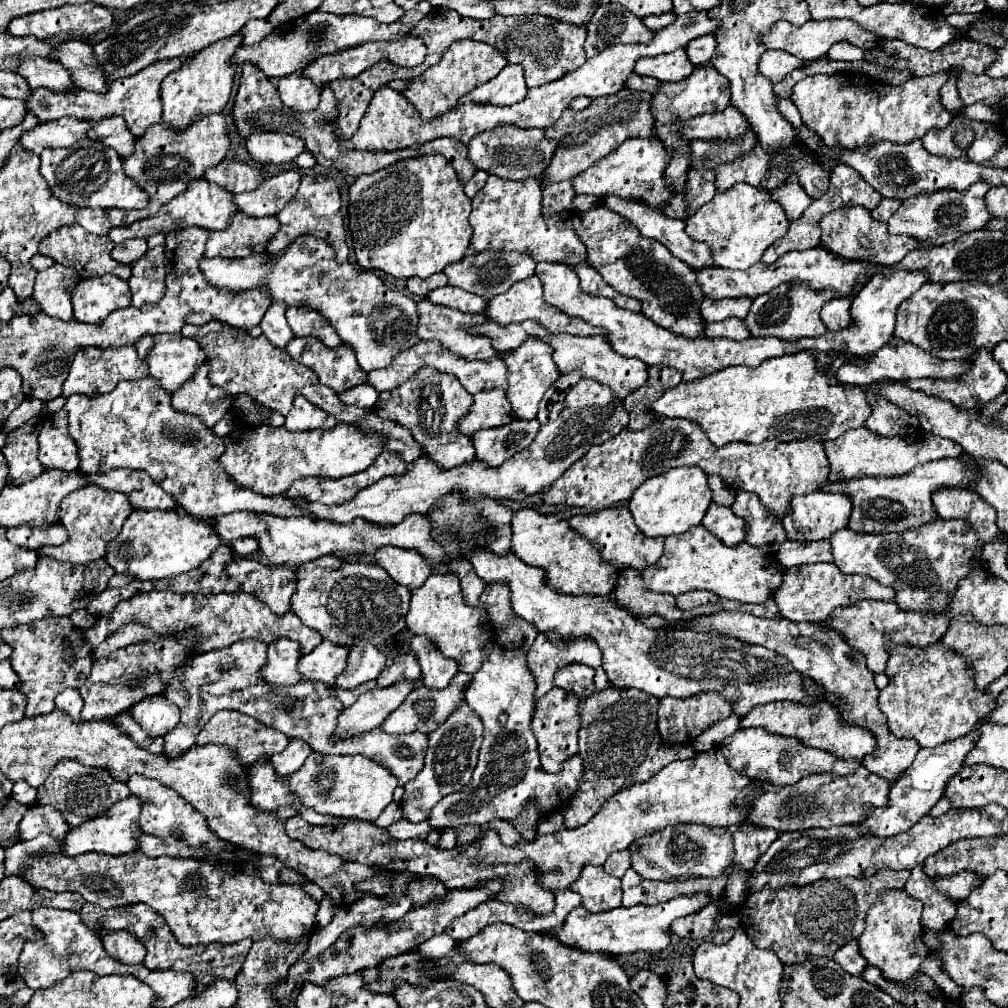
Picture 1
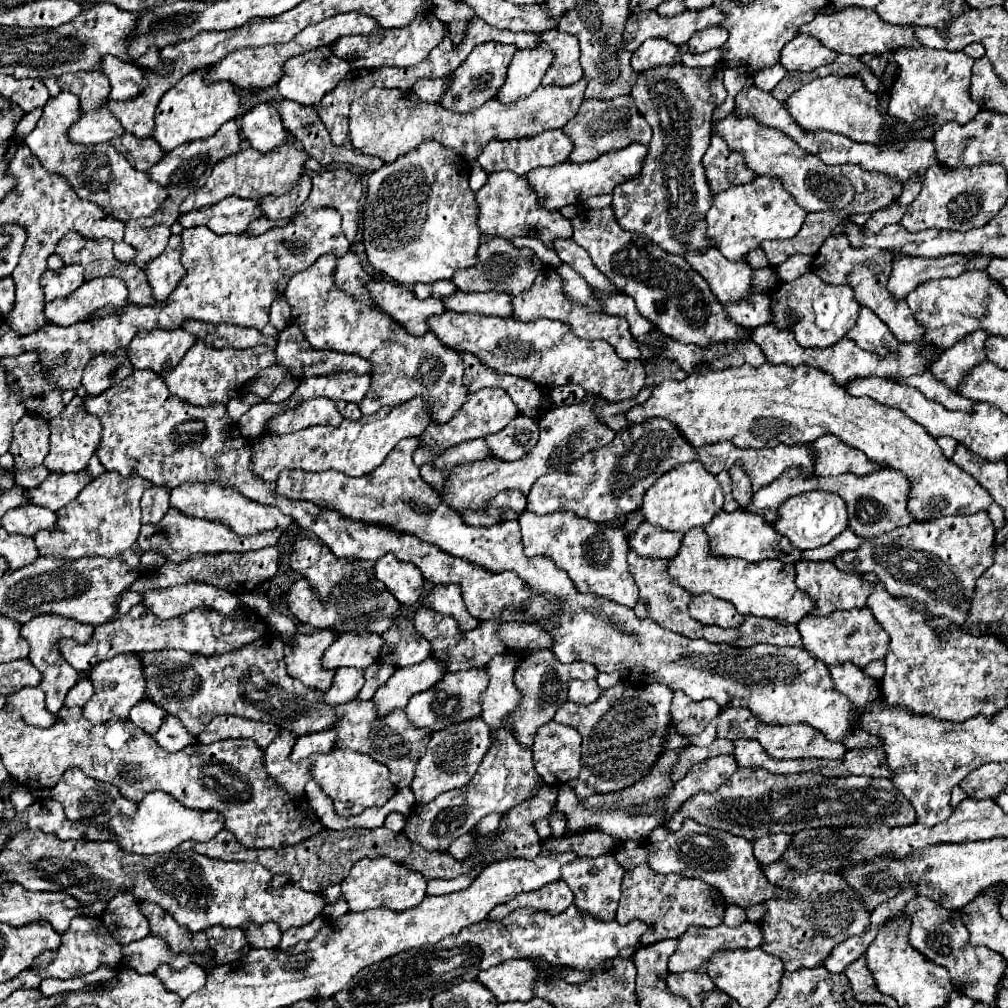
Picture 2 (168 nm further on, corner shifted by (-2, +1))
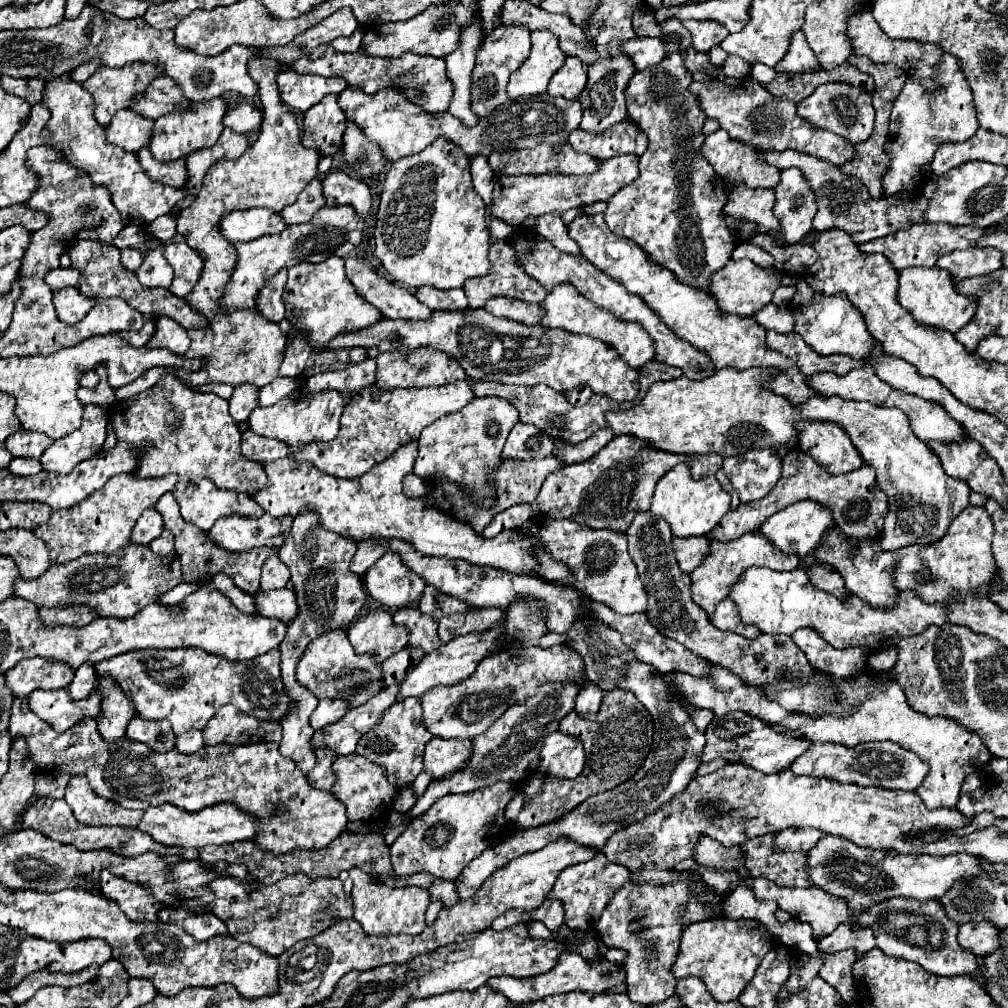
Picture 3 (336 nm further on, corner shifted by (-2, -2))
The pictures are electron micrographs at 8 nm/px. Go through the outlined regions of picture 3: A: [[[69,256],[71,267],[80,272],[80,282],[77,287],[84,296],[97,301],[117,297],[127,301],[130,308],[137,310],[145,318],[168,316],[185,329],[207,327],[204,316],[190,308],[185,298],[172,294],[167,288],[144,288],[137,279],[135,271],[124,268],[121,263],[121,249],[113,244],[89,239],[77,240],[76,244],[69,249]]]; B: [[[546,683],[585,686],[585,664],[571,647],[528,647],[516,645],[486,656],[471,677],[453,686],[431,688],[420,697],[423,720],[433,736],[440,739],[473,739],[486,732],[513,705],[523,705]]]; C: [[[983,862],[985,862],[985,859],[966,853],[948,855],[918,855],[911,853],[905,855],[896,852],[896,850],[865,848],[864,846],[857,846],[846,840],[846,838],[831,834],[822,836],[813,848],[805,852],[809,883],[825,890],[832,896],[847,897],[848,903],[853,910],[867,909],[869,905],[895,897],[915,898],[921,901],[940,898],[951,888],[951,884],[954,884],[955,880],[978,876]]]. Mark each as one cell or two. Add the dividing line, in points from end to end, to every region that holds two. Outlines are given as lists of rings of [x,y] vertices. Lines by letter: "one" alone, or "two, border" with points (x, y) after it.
A: one
B: one
C: one

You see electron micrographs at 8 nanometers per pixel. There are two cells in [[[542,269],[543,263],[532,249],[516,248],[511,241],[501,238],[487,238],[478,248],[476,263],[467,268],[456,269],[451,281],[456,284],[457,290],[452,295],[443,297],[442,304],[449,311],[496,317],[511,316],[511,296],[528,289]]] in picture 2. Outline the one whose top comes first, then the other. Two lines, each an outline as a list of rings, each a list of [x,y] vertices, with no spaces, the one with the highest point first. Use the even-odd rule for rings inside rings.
[[[487,238],[478,248],[476,263],[456,269],[451,281],[463,293],[496,291],[514,296],[528,289],[542,269],[543,263],[532,249],[516,248],[511,241],[501,238]]]
[[[456,290],[443,297],[442,304],[449,311],[478,315],[508,317],[512,313],[511,296],[496,291],[463,293]]]

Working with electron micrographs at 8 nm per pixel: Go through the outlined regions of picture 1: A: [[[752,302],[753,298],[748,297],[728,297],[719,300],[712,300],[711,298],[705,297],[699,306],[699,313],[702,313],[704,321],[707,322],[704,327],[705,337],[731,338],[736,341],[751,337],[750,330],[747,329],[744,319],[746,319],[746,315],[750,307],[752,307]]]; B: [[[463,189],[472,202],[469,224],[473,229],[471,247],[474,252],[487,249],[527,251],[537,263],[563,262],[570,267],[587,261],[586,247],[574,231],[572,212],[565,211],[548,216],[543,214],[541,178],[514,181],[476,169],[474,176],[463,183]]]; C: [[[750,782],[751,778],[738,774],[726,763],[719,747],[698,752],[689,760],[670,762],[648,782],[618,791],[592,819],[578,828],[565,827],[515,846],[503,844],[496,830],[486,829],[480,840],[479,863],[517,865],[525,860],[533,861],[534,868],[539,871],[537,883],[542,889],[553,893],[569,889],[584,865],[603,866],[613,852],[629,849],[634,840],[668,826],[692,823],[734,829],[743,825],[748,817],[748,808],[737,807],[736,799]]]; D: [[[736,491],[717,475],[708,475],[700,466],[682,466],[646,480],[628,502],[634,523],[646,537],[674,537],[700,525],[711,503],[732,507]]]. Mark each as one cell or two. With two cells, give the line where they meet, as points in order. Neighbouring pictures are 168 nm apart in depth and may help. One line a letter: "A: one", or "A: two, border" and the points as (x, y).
A: two, border (743, 320), (733, 316), (707, 323)
B: two, border (490, 174), (482, 186), (472, 198)
C: one
D: two, border (709, 475), (707, 484), (711, 489), (713, 502)

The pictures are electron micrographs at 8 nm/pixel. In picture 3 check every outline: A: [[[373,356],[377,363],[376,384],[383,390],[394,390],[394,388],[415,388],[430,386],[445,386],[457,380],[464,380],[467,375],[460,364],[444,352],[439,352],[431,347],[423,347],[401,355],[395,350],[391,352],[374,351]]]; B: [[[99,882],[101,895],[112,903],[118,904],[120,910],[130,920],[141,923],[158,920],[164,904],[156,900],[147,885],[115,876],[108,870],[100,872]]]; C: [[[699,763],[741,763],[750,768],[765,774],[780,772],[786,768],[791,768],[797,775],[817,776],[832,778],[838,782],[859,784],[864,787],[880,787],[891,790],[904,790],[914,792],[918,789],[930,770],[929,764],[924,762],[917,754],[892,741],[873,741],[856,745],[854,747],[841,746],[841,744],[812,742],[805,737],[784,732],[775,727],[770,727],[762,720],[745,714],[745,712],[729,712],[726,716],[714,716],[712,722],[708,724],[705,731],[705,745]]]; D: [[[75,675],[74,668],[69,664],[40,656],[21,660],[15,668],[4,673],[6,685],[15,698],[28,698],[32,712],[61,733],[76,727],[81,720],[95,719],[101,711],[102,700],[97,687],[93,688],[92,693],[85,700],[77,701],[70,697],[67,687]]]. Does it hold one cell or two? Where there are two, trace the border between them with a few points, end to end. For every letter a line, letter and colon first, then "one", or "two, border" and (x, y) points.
A: one
B: one
C: two, border (810, 743), (790, 765), (791, 767)
D: two, border (66, 688), (36, 689), (28, 697)

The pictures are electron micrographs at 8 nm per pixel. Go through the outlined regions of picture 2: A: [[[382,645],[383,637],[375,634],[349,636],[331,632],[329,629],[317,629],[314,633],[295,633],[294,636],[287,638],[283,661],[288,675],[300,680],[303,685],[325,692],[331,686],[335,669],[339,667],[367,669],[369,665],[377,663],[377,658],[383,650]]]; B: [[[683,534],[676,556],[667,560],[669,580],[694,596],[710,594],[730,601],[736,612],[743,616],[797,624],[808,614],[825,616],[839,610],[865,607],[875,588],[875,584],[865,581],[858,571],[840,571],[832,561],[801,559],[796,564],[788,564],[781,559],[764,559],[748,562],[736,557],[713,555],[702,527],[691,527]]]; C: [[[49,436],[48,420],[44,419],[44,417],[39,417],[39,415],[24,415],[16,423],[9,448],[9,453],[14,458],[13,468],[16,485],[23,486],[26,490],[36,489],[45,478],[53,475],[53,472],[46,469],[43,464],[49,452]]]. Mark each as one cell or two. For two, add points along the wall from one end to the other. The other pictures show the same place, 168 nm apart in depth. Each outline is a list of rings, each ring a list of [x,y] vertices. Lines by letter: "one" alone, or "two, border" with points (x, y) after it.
A: two, border (337, 634), (322, 653), (320, 659), (320, 664), (324, 668), (334, 670)
B: two, border (795, 564), (794, 582), (813, 603), (809, 613)
C: two, border (43, 464), (29, 471), (15, 472)

